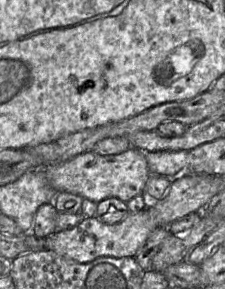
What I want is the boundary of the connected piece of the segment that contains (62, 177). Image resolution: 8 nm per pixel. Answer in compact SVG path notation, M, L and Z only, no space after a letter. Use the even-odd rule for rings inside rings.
M133 147L115 155L99 155L87 151L42 169L46 170L49 183L57 192L70 192L96 203L111 197L127 203L135 196L144 194L145 186L152 176L145 152Z

